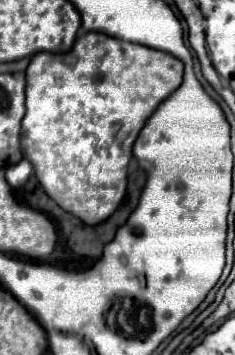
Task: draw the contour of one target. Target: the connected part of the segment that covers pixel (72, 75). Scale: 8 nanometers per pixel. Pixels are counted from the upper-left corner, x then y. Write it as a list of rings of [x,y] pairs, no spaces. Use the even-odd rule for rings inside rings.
[[[84,33],[82,37],[78,37],[74,49],[70,49],[68,53],[46,53],[46,51],[36,53],[30,59],[30,65],[26,69],[26,115],[22,119],[20,147],[22,147],[24,157],[30,159],[32,167],[34,167],[34,175],[40,181],[40,185],[44,187],[44,191],[48,193],[48,197],[54,199],[64,211],[82,219],[86,225],[98,225],[98,223],[106,221],[118,209],[118,205],[122,203],[122,199],[126,195],[128,161],[132,157],[132,145],[134,145],[140,129],[144,127],[148,117],[156,111],[158,103],[162,103],[170,93],[174,93],[178,89],[178,85],[182,83],[182,71],[184,71],[182,61],[170,53],[156,51],[156,49],[150,49],[150,47],[144,47],[138,43],[130,43],[130,41],[120,41],[120,39],[114,39],[104,33]]]

